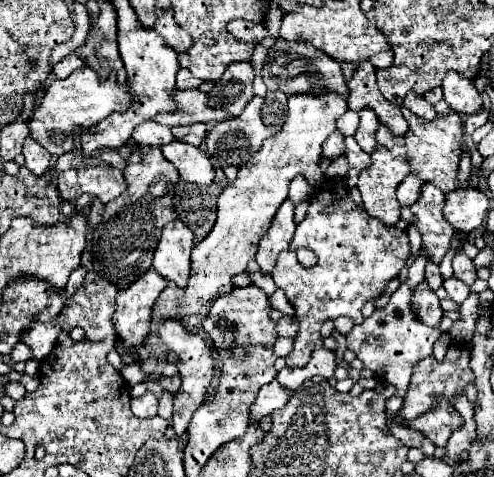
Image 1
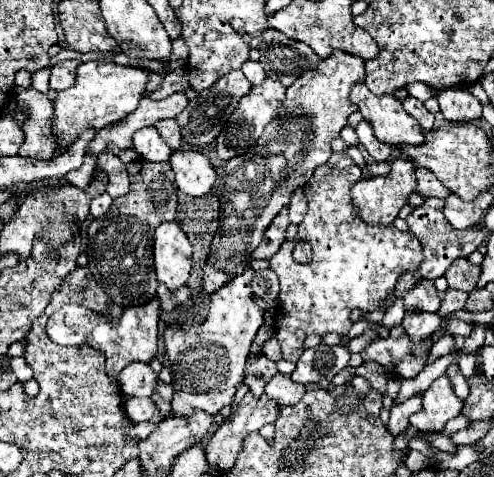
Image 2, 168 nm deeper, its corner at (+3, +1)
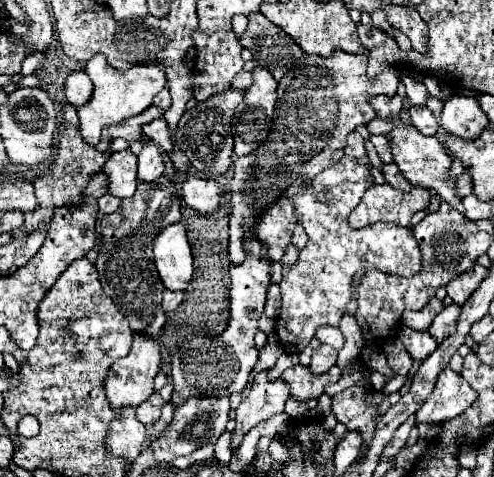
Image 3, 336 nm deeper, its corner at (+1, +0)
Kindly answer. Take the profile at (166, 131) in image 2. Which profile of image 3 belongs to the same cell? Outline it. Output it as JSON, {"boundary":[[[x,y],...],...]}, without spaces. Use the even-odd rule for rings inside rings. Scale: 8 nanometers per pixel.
{"boundary":[[[155,118],[155,120],[151,120],[149,124],[145,124],[145,126],[143,126],[143,134],[149,136],[153,142],[157,142],[163,152],[169,152],[171,146],[173,146],[173,144],[171,144],[169,126],[167,126],[165,118]]]}

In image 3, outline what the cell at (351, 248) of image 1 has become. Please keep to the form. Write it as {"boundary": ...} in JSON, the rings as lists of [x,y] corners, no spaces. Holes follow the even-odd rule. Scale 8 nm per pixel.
{"boundary":[[[353,132],[353,134],[349,134],[345,156],[337,164],[319,172],[311,182],[303,182],[299,178],[297,182],[293,182],[287,188],[287,198],[297,208],[297,220],[309,236],[309,244],[305,246],[305,250],[301,250],[297,264],[291,268],[283,268],[283,280],[279,284],[281,294],[283,294],[283,302],[281,302],[281,314],[275,320],[275,334],[287,352],[299,354],[311,342],[311,338],[315,336],[319,326],[323,326],[323,324],[339,326],[339,320],[345,312],[345,306],[351,300],[353,276],[359,270],[371,268],[371,270],[381,270],[385,274],[397,274],[403,278],[409,278],[409,276],[417,274],[417,270],[421,270],[421,250],[419,250],[417,240],[413,238],[409,228],[401,228],[401,226],[391,224],[391,222],[389,224],[381,222],[381,224],[373,224],[373,226],[367,226],[361,230],[353,230],[347,224],[347,216],[351,214],[353,206],[357,206],[361,202],[365,190],[375,184],[375,180],[369,172],[371,164],[367,166],[367,160],[361,160],[361,158],[367,158],[365,140],[361,138],[361,134]]]}

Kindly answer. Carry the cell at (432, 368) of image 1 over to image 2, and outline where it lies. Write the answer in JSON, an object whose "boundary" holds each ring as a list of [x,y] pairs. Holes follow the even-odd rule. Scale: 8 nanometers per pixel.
{"boundary":[[[415,393],[411,399],[407,399],[405,403],[393,405],[391,413],[389,413],[389,423],[387,429],[391,435],[397,435],[401,431],[407,431],[409,427],[409,417],[413,413],[417,413],[421,409],[421,393]]]}

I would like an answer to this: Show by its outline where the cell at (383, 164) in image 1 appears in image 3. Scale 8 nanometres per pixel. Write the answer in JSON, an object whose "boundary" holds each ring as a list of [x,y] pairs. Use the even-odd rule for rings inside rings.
{"boundary":[[[389,184],[371,186],[359,206],[349,216],[351,228],[365,228],[375,222],[393,222],[397,226],[409,226],[415,212],[425,210],[431,202],[427,190],[413,186],[411,192],[401,192]]]}

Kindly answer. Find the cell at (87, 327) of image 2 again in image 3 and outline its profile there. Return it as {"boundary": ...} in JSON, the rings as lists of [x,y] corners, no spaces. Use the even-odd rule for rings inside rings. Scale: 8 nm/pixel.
{"boundary":[[[135,334],[135,340],[133,340],[133,346],[131,346],[131,352],[117,360],[113,366],[111,366],[111,372],[109,372],[109,378],[105,382],[105,390],[107,390],[107,400],[111,404],[111,408],[115,408],[117,412],[117,418],[121,418],[121,408],[125,406],[139,406],[143,404],[145,400],[149,400],[149,396],[155,392],[153,388],[153,380],[159,372],[159,362],[161,362],[161,354],[159,354],[159,344],[157,340],[151,340],[151,338],[141,338],[139,334]]]}

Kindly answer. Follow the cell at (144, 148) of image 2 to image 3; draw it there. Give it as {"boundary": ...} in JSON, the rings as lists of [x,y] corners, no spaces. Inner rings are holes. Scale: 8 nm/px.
{"boundary":[[[149,142],[149,146],[143,146],[139,154],[139,170],[137,180],[141,182],[155,182],[165,170],[165,164],[161,162],[161,152],[157,150],[155,142]]]}

